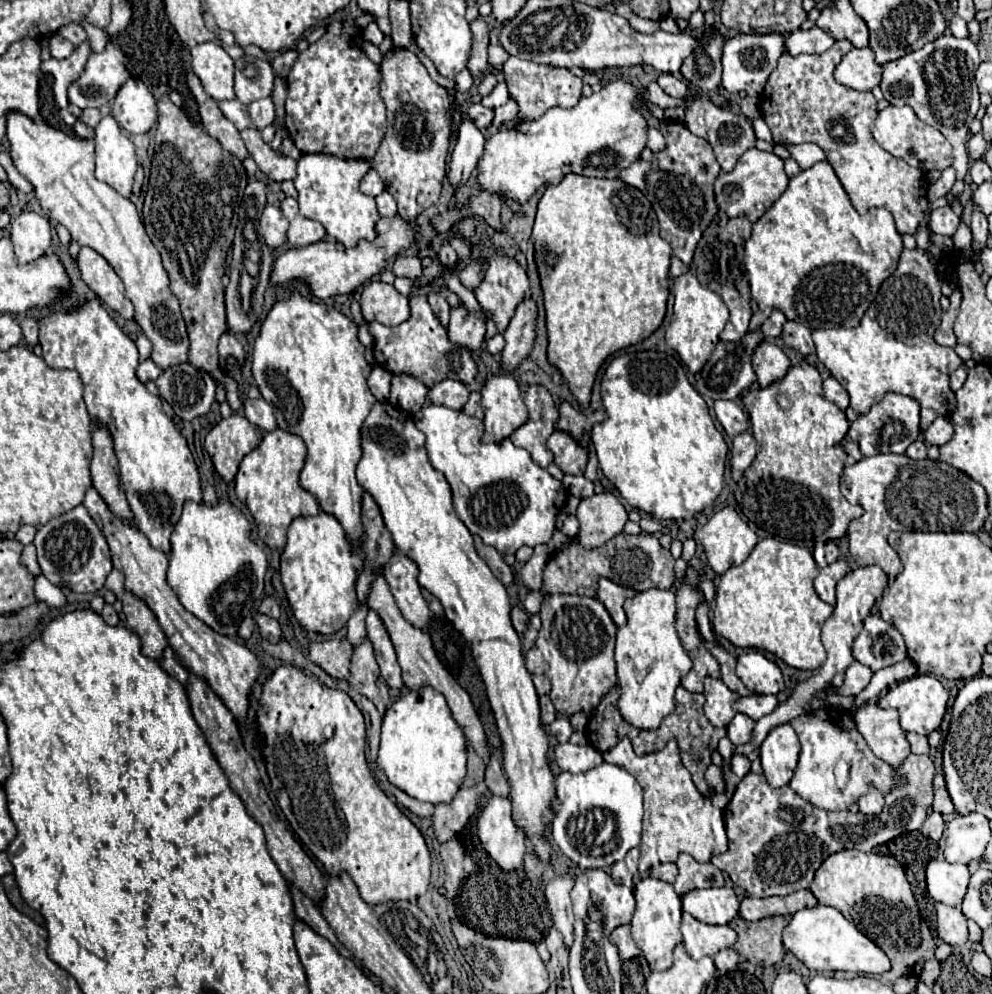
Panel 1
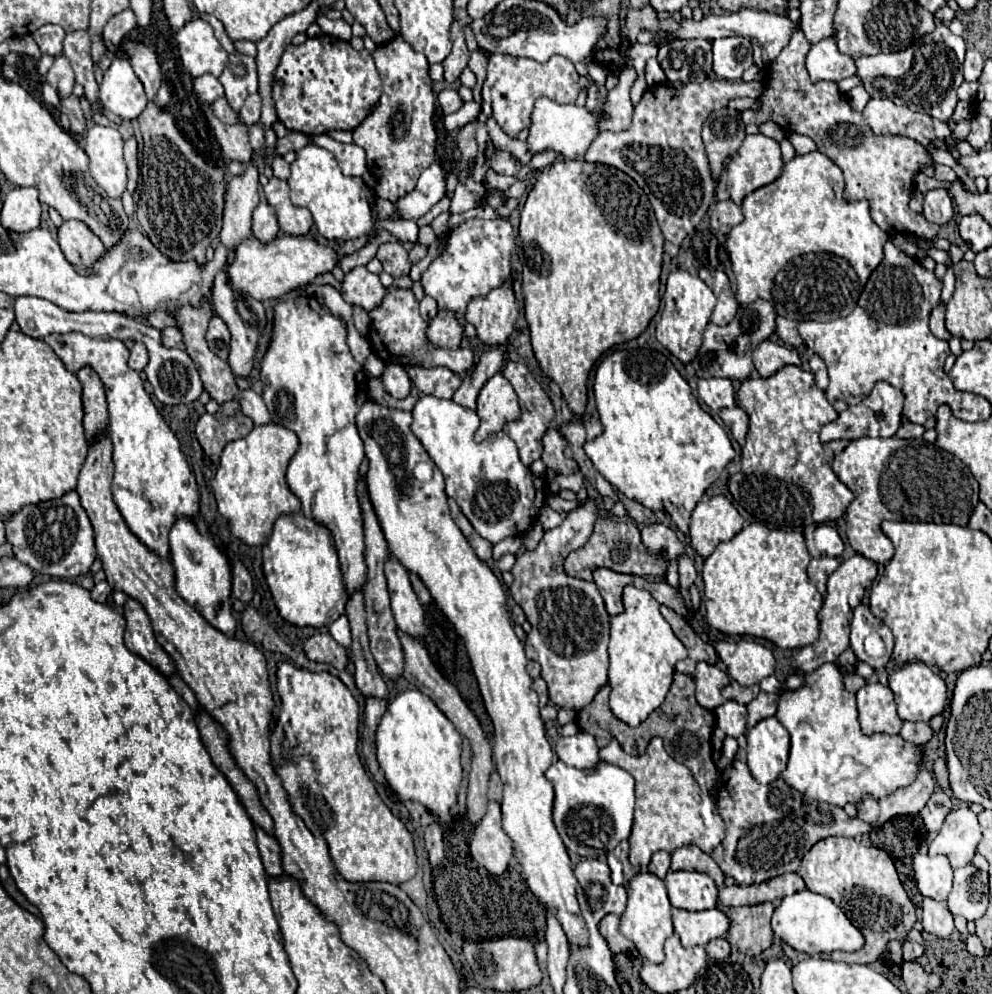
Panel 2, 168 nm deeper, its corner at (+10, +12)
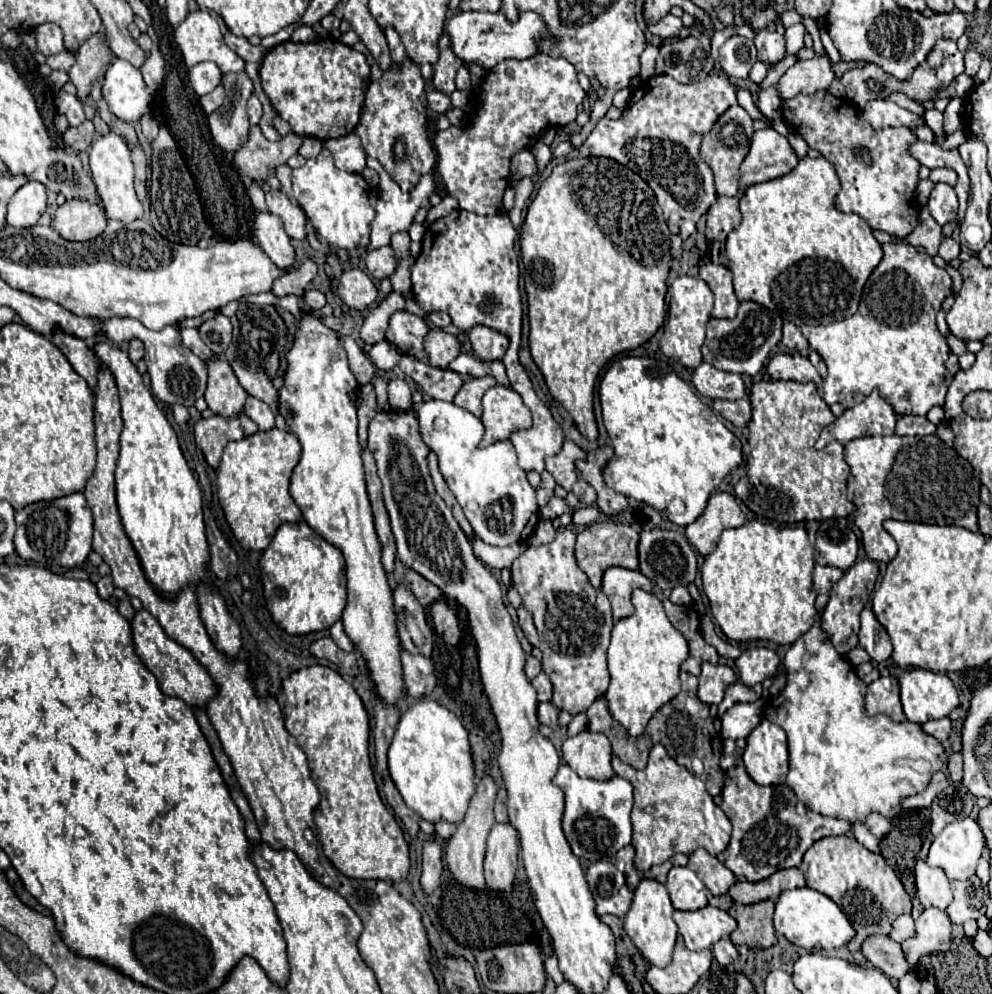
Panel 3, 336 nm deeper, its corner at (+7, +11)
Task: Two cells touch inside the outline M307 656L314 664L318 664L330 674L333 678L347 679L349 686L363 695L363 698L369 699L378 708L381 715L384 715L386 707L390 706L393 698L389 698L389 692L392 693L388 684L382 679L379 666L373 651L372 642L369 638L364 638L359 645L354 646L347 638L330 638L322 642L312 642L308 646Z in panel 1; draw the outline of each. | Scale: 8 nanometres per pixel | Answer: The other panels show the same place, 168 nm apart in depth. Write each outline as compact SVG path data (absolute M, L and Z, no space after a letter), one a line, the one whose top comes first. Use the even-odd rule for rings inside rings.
M330 638L322 642L312 642L308 646L307 656L333 678L346 679L350 675L350 658L353 645L347 638Z
M364 638L359 645L354 646L349 670L349 678L346 678L349 686L373 702L380 714L384 715L386 707L393 701L392 696L389 698L392 690L382 679L369 638Z

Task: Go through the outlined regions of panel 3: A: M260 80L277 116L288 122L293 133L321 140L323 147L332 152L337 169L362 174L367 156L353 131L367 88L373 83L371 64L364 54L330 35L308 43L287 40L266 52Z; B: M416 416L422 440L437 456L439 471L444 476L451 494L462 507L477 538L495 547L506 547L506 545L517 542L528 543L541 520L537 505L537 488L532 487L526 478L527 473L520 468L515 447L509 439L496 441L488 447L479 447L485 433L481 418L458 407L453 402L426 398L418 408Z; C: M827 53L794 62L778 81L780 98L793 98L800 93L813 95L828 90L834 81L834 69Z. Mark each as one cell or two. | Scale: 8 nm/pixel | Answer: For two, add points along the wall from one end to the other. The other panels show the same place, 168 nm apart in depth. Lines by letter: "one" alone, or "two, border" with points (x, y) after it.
A: two, border (352, 132), (327, 138), (322, 143)
B: one
C: one

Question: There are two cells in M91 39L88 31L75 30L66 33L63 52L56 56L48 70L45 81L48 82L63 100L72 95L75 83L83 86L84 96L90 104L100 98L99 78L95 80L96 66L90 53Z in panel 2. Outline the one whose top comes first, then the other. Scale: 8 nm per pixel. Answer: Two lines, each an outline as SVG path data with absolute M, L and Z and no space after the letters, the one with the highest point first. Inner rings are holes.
M75 30L66 33L63 41L62 54L69 59L76 83L83 86L84 96L90 104L100 98L99 78L95 80L96 66L90 53L91 39L88 31Z
M61 53L54 59L55 62L46 73L45 81L57 91L60 100L63 100L72 95L76 80L68 58Z

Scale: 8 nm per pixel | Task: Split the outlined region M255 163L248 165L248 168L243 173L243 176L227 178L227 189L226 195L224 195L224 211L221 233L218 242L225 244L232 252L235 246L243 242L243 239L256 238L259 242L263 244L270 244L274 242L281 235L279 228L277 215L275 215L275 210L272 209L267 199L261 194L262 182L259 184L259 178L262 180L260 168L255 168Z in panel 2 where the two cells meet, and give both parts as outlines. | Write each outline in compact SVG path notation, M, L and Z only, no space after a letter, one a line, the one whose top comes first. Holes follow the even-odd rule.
M248 165L243 176L227 178L221 233L218 242L232 252L243 239L252 238L252 212L260 202L262 180L260 168Z
M263 194L260 202L252 212L252 238L263 244L274 242L281 235L277 215Z

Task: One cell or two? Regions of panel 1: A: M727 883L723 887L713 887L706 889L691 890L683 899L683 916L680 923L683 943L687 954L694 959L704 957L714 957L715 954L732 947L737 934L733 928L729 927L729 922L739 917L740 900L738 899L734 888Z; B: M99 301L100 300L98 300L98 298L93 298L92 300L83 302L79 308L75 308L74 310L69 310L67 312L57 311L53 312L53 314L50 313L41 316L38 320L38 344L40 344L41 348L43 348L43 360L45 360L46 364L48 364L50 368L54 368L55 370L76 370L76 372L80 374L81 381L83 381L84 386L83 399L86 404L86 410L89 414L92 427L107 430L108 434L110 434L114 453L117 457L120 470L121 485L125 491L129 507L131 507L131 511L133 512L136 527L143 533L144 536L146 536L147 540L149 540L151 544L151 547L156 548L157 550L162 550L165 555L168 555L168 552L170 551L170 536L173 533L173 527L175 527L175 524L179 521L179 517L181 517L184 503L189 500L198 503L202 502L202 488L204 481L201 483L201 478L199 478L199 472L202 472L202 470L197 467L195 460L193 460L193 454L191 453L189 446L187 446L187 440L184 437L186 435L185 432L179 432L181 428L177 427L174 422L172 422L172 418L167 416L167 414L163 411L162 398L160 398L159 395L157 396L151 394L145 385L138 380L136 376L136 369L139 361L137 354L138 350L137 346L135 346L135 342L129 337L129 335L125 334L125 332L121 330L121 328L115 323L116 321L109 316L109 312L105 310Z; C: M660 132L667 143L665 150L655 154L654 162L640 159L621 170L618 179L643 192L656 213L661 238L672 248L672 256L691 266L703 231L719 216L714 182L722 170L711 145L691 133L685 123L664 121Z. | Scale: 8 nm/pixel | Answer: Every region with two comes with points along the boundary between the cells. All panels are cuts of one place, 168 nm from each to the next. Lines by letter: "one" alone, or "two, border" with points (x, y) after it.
A: two, border (683, 911), (687, 911), (705, 923), (727, 925)
B: one
C: one

